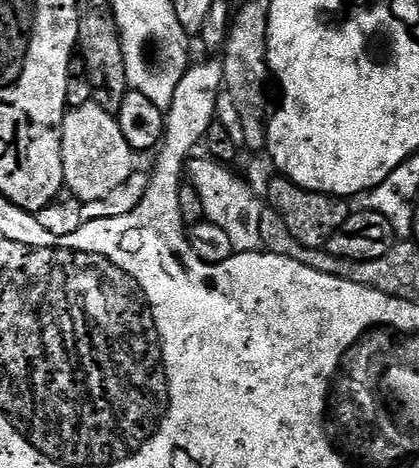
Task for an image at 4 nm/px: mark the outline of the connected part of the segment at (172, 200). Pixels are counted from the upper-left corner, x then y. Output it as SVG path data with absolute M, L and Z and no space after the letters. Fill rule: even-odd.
M207 59L211 60L204 64L192 63L181 82L177 82L177 90L173 90L173 102L165 109L163 142L157 152L155 173L150 173L143 200L135 207L138 212L181 212L177 194L185 176L185 161L192 155L190 152L194 150L195 143L198 140L200 143L206 137L209 126L216 123L215 103L223 88L222 59Z

